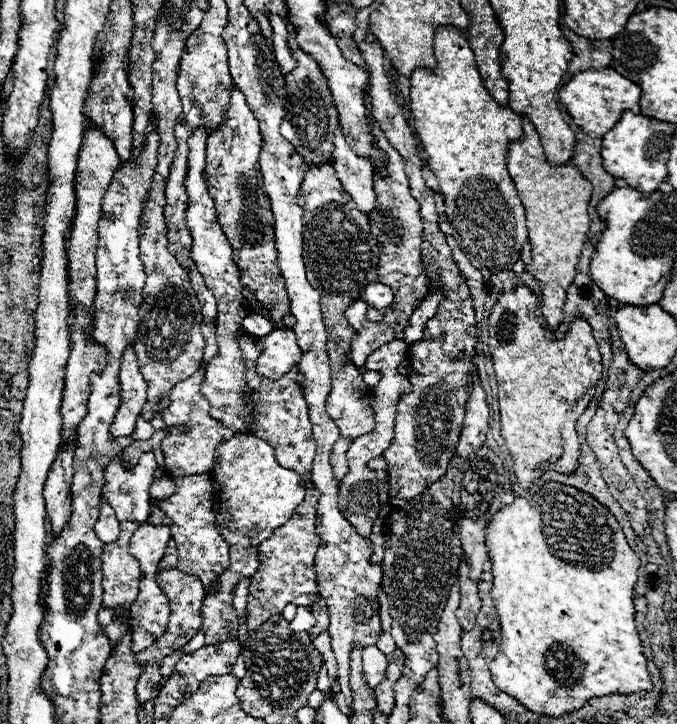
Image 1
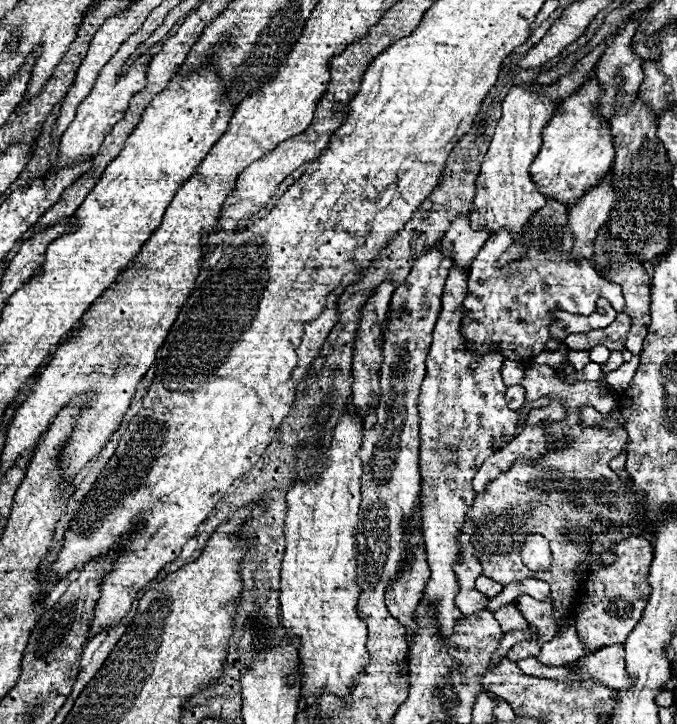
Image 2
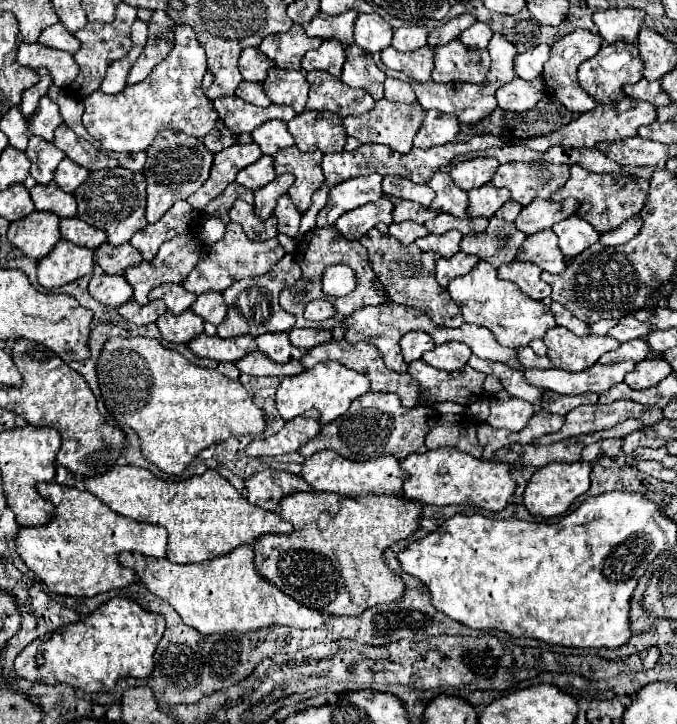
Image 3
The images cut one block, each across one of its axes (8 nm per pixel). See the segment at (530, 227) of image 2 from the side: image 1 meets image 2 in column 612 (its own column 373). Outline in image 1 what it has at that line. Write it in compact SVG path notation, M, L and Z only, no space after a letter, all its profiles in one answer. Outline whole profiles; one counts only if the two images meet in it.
M374 282L374 284L368 284L360 296L368 306L372 308L388 308L392 304L392 290L386 286L386 284L380 284L380 282Z

